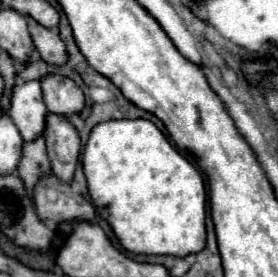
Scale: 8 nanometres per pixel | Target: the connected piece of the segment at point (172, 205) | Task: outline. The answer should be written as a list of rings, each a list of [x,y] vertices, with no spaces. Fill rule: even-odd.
[[[106,120],[92,128],[82,152],[88,192],[98,214],[108,220],[118,242],[134,254],[188,256],[206,246],[206,188],[200,172],[178,154],[150,120]]]

